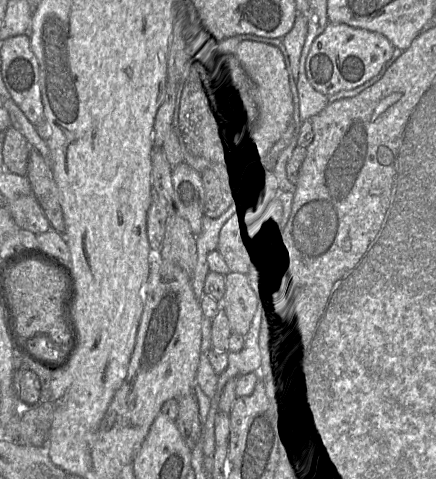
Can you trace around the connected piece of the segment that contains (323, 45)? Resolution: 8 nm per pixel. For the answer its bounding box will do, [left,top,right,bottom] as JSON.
[305,22,394,96]

